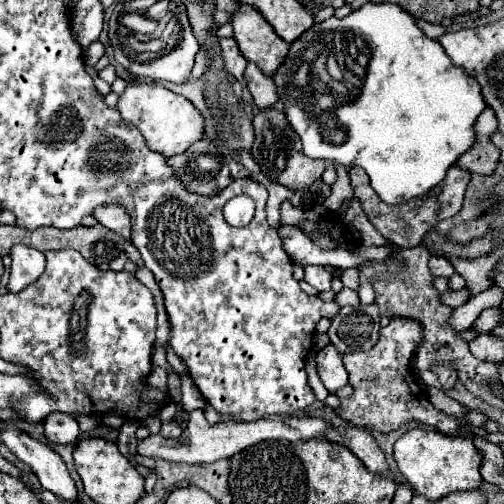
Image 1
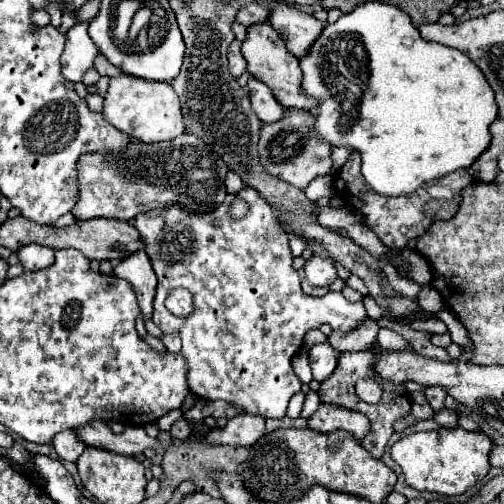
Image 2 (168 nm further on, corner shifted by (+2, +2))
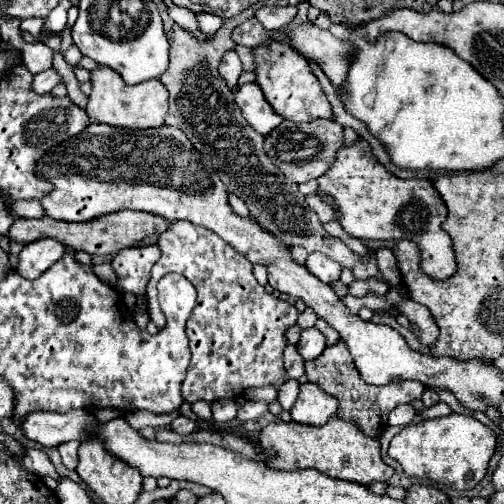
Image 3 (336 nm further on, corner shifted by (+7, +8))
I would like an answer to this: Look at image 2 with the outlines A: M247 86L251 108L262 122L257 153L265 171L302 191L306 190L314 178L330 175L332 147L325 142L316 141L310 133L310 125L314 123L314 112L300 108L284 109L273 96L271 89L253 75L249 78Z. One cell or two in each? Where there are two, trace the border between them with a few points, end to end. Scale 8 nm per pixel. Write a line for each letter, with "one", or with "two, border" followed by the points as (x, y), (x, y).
A: two, border (284, 109), (281, 117), (276, 121), (262, 123)

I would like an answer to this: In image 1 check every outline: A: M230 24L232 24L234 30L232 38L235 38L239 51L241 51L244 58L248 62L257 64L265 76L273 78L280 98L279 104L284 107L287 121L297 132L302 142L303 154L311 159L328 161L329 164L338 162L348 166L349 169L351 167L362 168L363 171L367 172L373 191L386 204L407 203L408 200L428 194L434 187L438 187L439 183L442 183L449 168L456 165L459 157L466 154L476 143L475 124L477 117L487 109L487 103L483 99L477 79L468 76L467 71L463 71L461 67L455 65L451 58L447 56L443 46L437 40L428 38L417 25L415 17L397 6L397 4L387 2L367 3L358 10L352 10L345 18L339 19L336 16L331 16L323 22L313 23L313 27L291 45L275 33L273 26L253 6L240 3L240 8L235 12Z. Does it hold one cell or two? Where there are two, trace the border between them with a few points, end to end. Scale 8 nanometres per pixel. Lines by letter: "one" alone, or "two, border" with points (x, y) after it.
A: two, border (290, 45), (282, 62), (275, 70), (273, 77)

